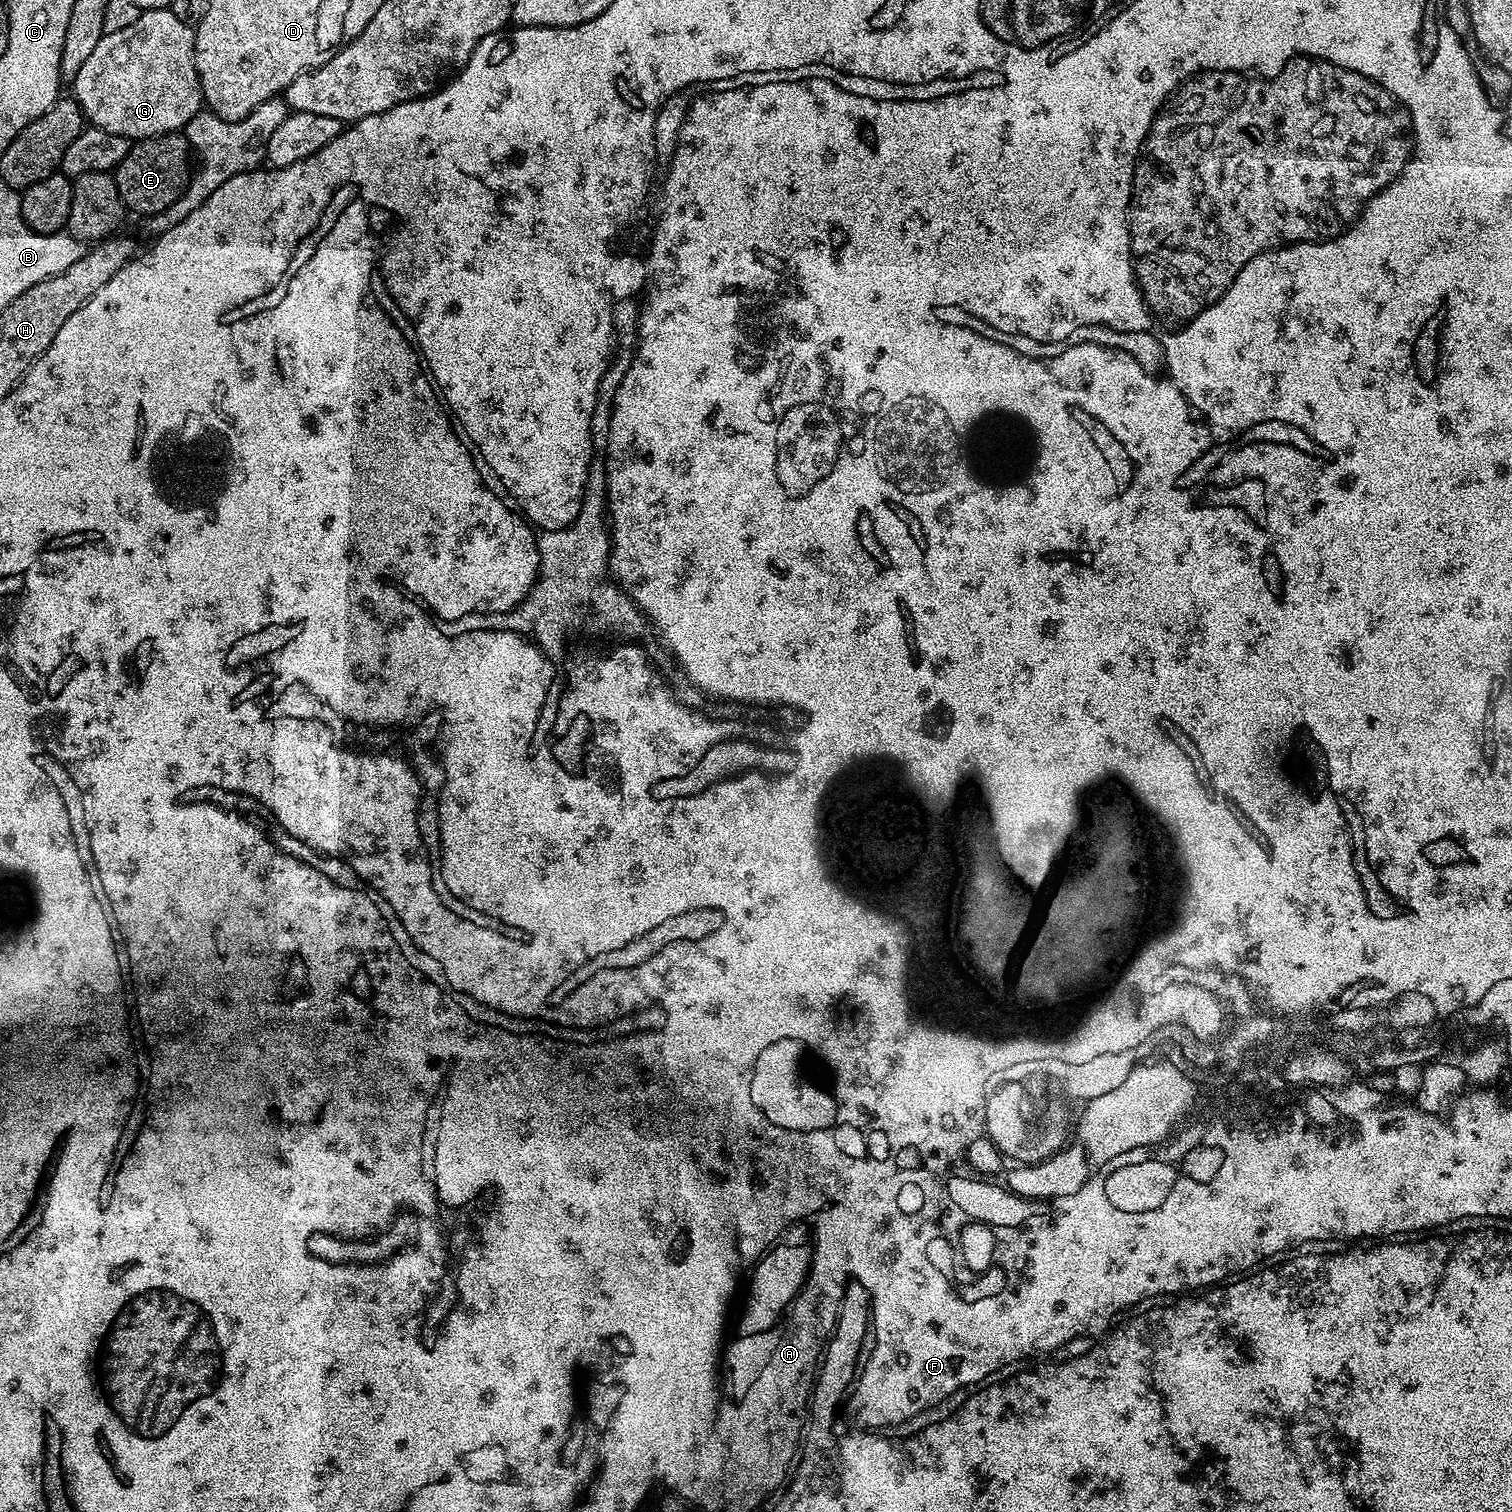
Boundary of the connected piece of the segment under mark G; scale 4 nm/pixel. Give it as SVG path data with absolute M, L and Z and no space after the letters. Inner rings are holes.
M149 8L141 11L138 22L126 26L126 30L105 32L94 46L90 58L86 58L82 70L71 81L74 99L84 111L84 119L91 127L101 128L110 134L124 136L129 142L161 136L167 132L180 132L202 110L204 95L200 89L198 70L194 62L196 33L193 25L174 18L166 8Z

